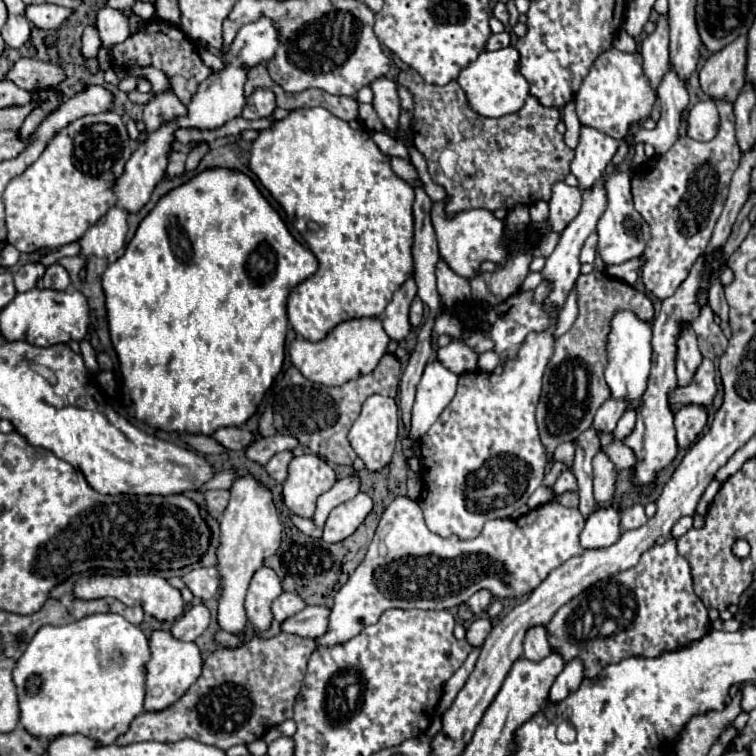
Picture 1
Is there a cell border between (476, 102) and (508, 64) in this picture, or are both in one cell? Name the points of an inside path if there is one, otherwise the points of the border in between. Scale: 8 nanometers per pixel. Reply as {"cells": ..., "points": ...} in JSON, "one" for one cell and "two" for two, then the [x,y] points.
{"cells":"one","points":[[492,94]]}

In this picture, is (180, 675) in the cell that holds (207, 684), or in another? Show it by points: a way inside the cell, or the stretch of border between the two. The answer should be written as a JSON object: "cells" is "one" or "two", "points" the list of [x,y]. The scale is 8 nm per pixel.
{"cells":"two","points":[[144,711],[162,712],[169,708],[169,706],[173,706],[179,698],[182,698],[185,692],[199,679],[202,665],[204,664],[203,658]]}

